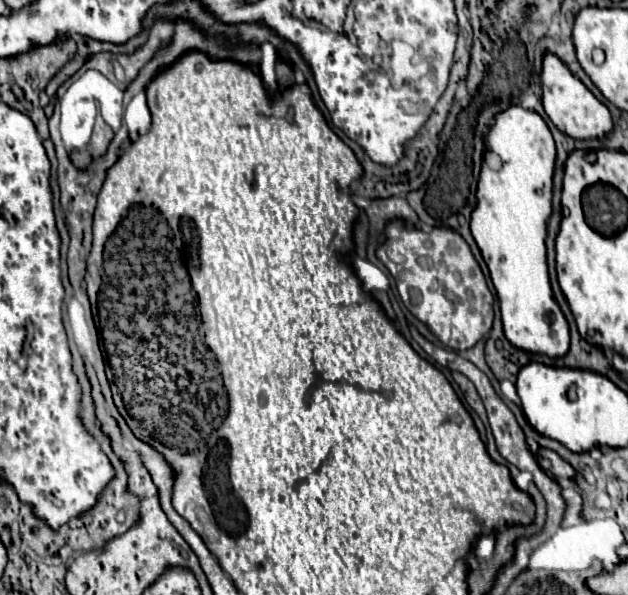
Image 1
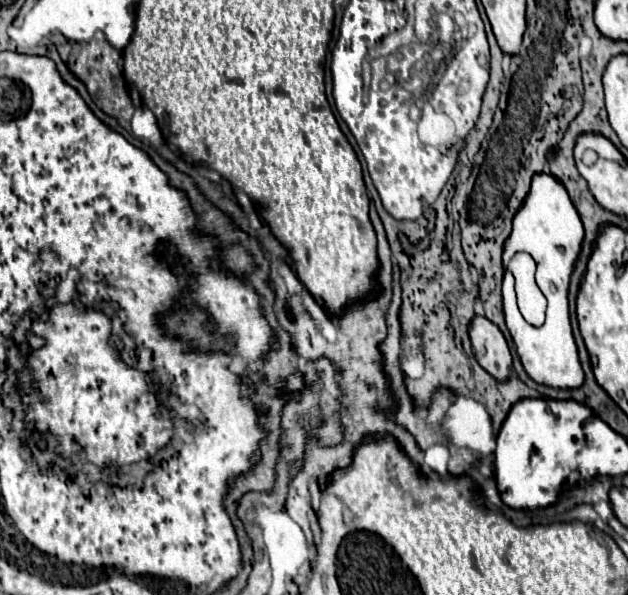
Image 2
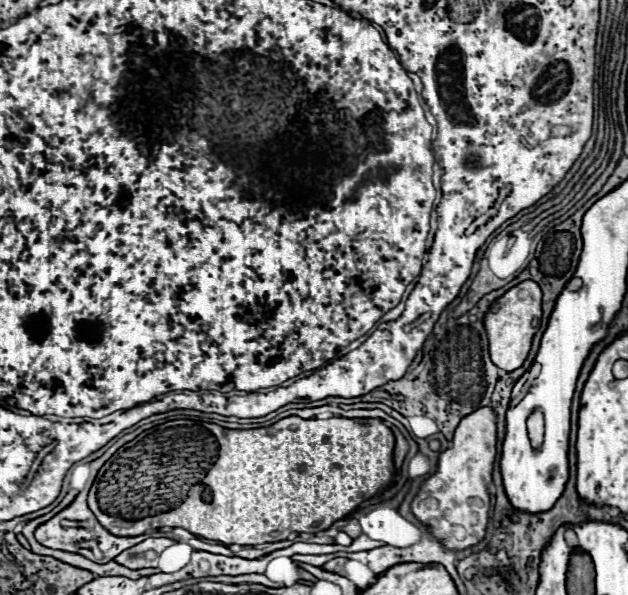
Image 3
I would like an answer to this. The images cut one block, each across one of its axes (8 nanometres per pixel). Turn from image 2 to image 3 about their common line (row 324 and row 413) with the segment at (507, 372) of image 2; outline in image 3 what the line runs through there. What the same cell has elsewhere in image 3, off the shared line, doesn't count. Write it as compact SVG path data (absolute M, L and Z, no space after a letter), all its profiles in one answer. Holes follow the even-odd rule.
M486 406L460 420L452 440L452 448L440 452L436 474L422 482L422 488L412 502L412 512L448 550L464 550L484 538L490 506L488 484L492 482L494 458L496 412Z

